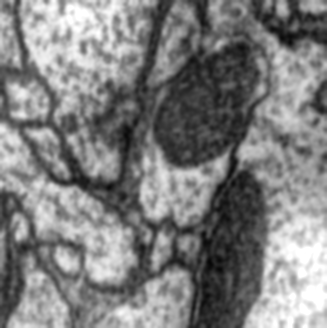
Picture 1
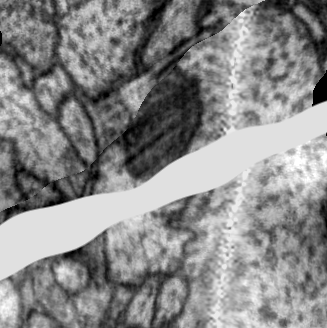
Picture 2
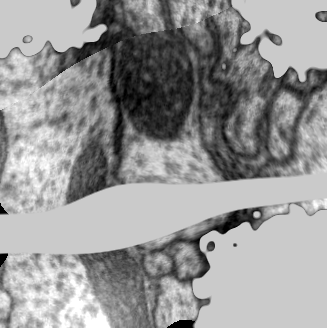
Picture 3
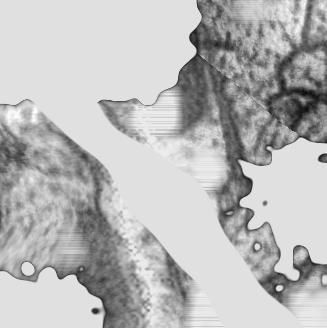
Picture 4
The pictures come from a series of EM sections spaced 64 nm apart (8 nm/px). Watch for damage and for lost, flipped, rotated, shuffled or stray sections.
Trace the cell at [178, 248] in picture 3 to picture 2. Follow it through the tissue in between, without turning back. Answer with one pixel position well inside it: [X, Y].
[140, 312]

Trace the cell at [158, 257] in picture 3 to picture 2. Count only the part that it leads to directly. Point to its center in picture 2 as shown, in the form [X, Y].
[172, 293]

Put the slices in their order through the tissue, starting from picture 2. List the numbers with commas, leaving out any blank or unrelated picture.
2, 3, 1, 4

